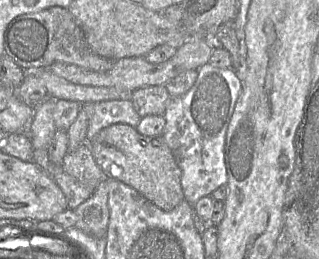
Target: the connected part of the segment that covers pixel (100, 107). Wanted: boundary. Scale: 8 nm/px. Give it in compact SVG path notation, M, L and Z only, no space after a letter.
M117 99L117 100L100 101L96 103L82 103L82 104L89 104L92 106L92 112L89 119L89 125L86 135L87 142L92 140L93 137L100 130L113 124L124 123L136 128L142 118L135 110L133 103L130 99L125 99L125 100Z

